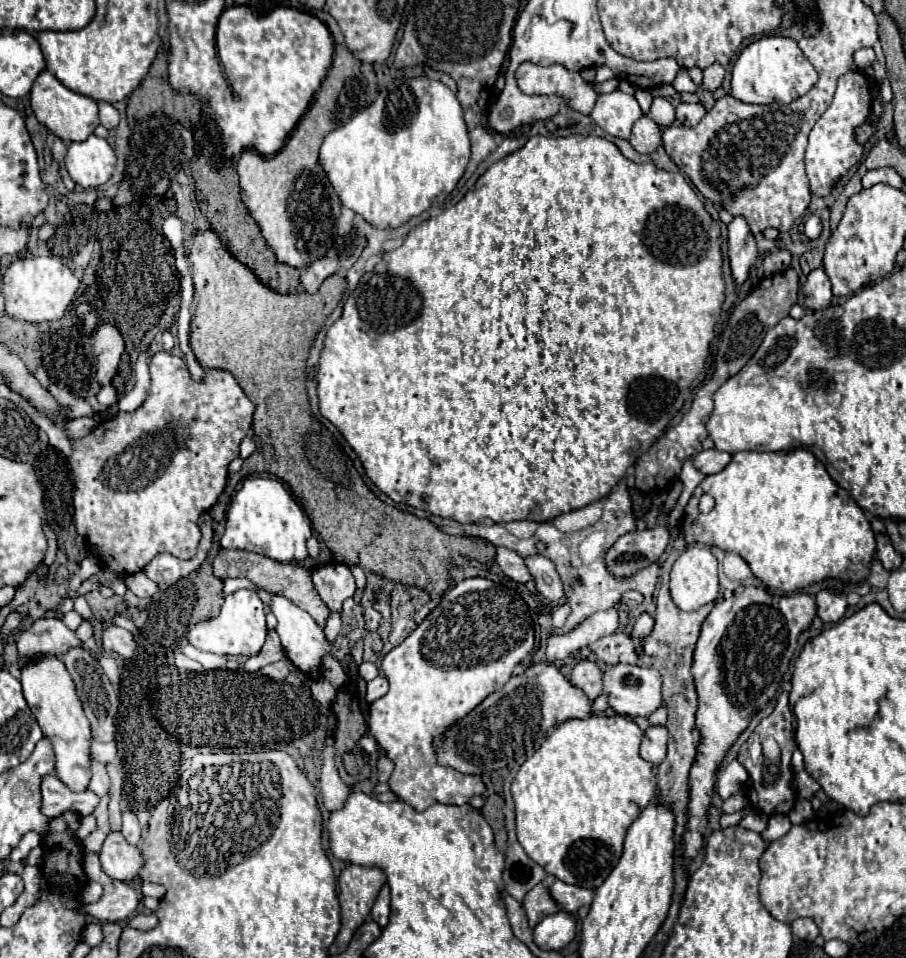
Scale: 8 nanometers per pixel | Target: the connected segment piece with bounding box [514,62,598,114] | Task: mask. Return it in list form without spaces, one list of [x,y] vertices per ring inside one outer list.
[[[522,62],[516,70],[516,84],[524,94],[562,94],[570,108],[590,114],[598,94],[582,80],[578,72],[568,72],[564,66],[538,66]]]

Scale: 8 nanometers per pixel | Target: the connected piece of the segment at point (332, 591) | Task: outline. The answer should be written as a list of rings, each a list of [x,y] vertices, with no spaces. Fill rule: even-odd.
[[[331,562],[313,571],[315,572],[311,573],[312,581],[316,589],[319,589],[320,597],[325,597],[330,613],[335,610],[342,612],[344,600],[352,596],[356,590],[356,584],[348,566]]]

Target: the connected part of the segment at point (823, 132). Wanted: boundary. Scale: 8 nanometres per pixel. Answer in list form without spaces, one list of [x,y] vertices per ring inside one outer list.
[[[850,72],[844,74],[838,80],[838,88],[834,94],[834,100],[830,108],[820,116],[820,120],[814,124],[808,148],[806,148],[806,174],[810,180],[810,190],[816,196],[826,196],[832,192],[832,182],[840,176],[846,176],[854,166],[860,164],[864,156],[864,146],[860,146],[854,140],[854,128],[864,124],[870,112],[870,90],[868,80],[862,72]]]

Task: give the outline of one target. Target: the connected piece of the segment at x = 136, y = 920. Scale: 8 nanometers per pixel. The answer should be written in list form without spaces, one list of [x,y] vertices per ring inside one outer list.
[[[134,914],[132,918],[128,918],[128,928],[136,928],[136,930],[150,930],[154,926],[154,922],[158,922],[156,914]]]

